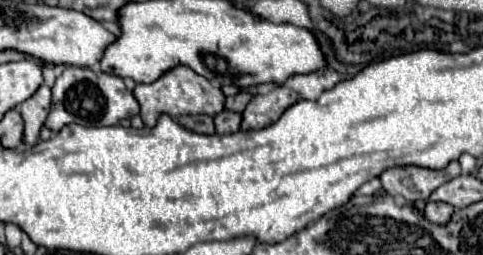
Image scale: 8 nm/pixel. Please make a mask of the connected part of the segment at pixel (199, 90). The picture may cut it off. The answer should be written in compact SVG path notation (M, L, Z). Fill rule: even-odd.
M178 65L170 71L166 71L160 79L156 79L150 85L136 85L134 97L140 103L140 117L146 127L154 127L162 113L168 113L174 119L180 115L200 115L200 113L216 115L224 109L224 103L226 103L226 97L220 87L216 87L208 79L196 75L186 65Z

